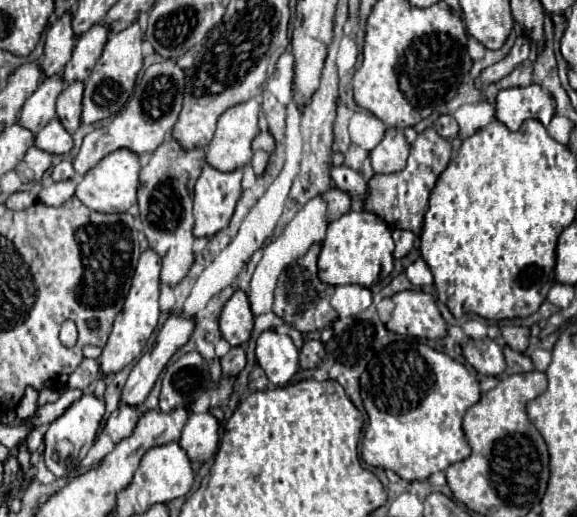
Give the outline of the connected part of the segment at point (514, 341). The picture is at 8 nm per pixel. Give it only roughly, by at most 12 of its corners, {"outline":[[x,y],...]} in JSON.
{"outline":[[502,327],[506,345],[514,351],[526,351],[528,327]]}

